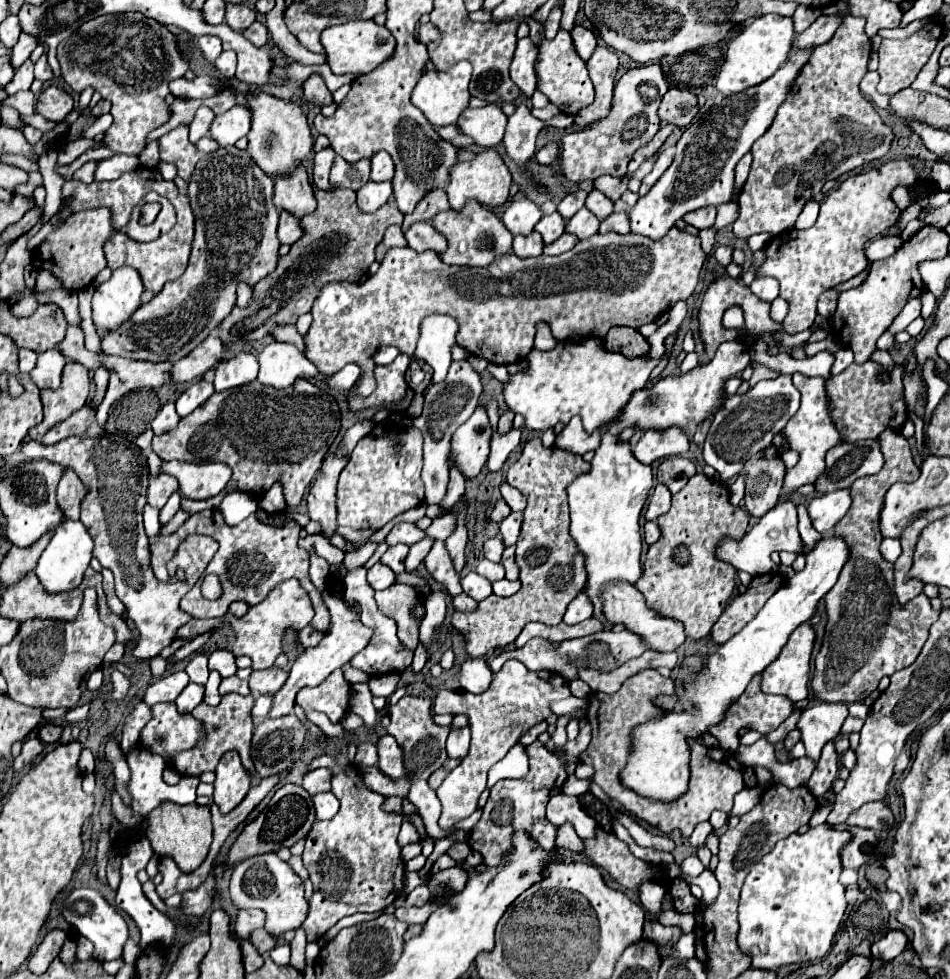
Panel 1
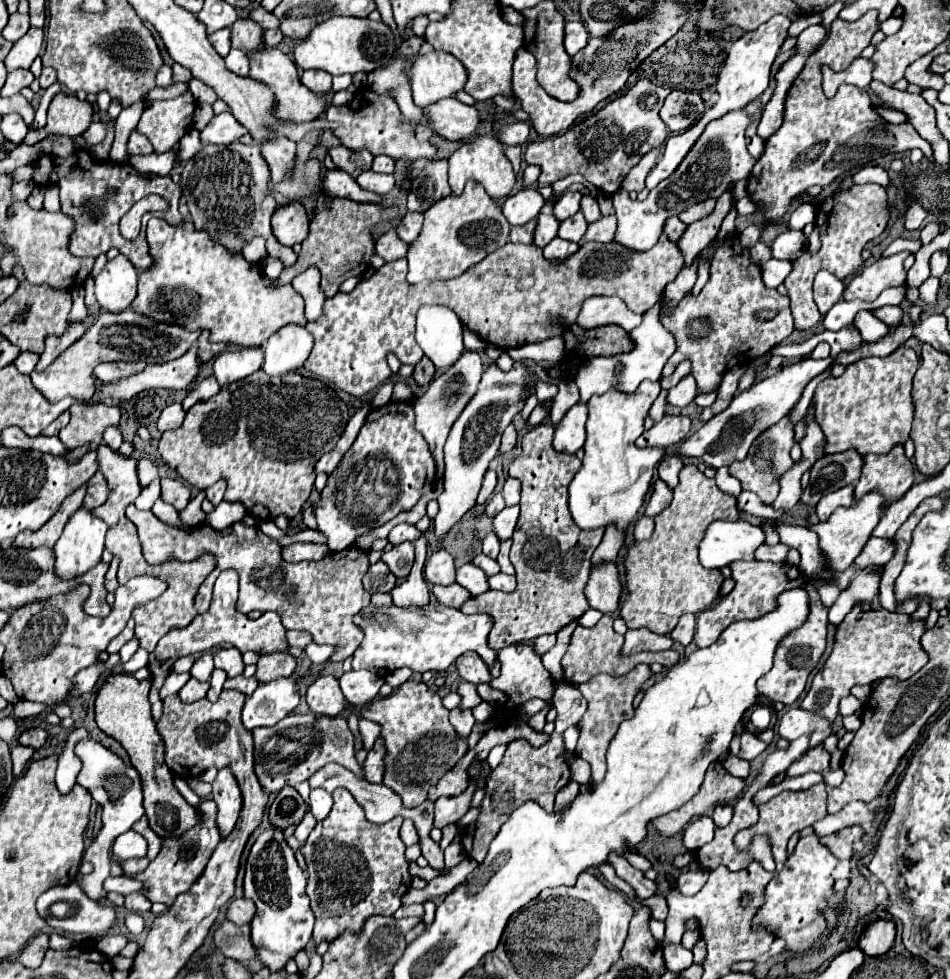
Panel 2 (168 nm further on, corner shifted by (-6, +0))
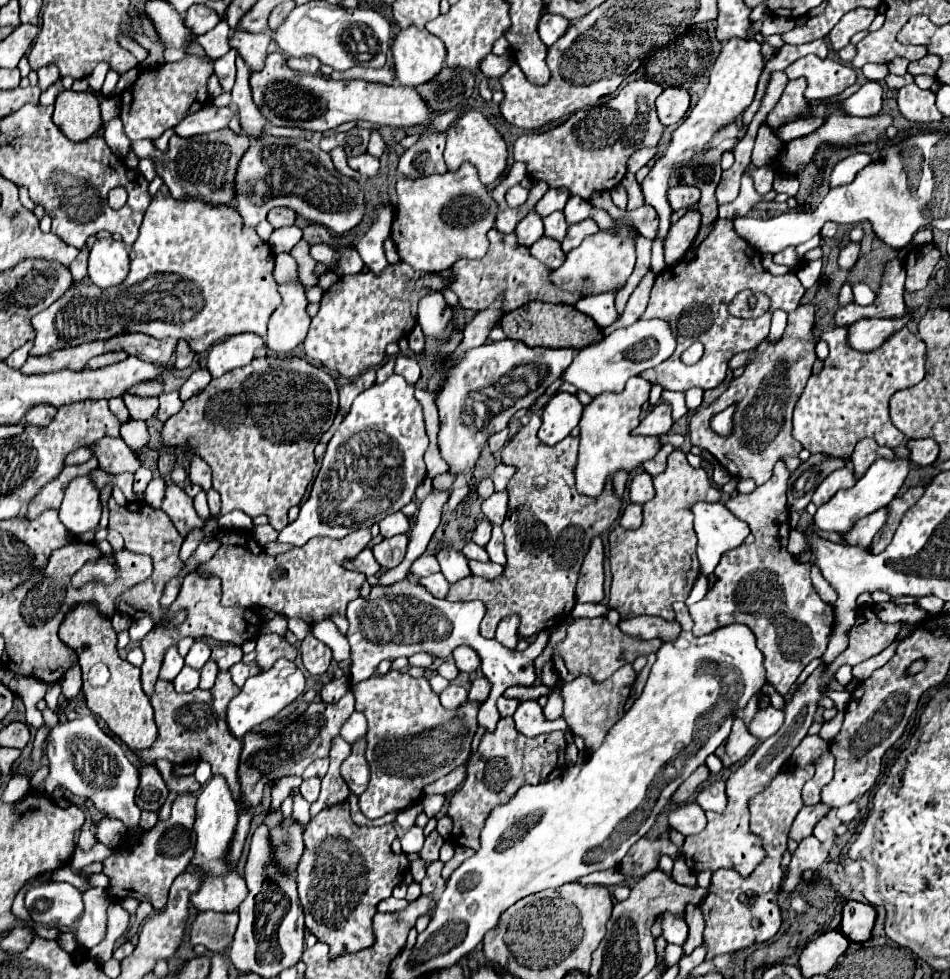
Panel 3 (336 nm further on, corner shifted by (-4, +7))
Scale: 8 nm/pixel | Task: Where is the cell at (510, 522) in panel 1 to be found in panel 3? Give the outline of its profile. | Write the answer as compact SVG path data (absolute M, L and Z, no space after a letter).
M494 492L490 498L486 498L482 502L482 512L494 526L500 526L504 522L506 512L508 512L508 494L506 492Z

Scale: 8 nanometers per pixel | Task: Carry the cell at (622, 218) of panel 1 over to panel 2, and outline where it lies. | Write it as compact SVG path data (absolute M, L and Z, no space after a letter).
M608 215L608 217L602 217L594 223L590 223L584 239L586 241L608 243L608 241L614 239L614 231L616 231L616 215Z

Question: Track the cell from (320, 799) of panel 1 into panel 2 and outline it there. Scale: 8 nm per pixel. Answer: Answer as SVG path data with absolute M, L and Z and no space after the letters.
M312 789L310 793L310 813L316 817L316 821L326 819L326 815L330 815L332 811L332 795L326 793L324 789Z

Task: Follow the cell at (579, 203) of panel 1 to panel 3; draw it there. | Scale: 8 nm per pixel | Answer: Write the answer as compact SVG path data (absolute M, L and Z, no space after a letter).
M564 188L548 190L548 192L544 194L544 198L538 200L534 212L544 218L544 216L548 216L548 214L552 214L552 212L556 212L556 210L564 210L564 204L566 204L566 202L568 202L568 192L566 192Z

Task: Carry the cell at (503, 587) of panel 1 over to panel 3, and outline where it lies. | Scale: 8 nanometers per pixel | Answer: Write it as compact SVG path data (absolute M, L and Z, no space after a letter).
M470 560L470 570L474 576L482 576L482 578L496 578L500 576L500 572L504 572L504 568L500 564L494 564L494 562L478 562L478 560Z

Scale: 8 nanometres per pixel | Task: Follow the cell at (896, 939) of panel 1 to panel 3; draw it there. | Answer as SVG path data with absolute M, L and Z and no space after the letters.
M848 900L842 908L840 932L844 932L844 936L848 936L848 940L852 942L864 942L870 938L874 920L876 920L876 912L870 904Z

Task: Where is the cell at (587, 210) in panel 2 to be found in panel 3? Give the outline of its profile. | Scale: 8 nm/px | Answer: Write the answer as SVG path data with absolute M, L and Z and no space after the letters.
M572 196L572 198L568 200L566 208L564 208L564 216L566 216L568 224L576 224L576 222L586 220L586 218L590 216L590 210L592 210L590 202L586 202L586 200L578 198L578 196Z

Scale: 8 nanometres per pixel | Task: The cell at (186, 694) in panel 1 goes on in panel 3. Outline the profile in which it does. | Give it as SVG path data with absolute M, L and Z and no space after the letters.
M184 666L180 670L180 674L172 680L172 684L174 684L176 692L192 692L198 688L198 680L200 680L200 674L194 668Z

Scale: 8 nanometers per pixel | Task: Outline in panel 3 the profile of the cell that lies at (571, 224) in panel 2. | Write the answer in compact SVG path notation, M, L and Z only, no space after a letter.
M554 212L552 216L544 218L544 236L552 238L552 240L564 240L568 230L568 224L564 220L564 212Z

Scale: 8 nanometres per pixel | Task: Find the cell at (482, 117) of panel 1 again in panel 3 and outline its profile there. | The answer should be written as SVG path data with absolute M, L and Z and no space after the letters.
M272 52L266 58L266 66L260 72L250 76L254 104L260 108L262 116L274 126L302 128L310 132L334 130L348 120L370 120L378 126L406 128L420 126L432 120L430 108L418 96L414 88L388 86L382 82L366 80L332 80L322 74L304 74L290 70L286 58L278 52Z

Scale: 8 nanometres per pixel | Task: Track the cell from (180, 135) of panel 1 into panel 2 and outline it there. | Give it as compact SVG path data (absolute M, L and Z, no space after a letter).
M184 93L170 101L154 101L144 109L138 131L144 133L154 151L172 151L190 129L190 119L196 107L192 93Z

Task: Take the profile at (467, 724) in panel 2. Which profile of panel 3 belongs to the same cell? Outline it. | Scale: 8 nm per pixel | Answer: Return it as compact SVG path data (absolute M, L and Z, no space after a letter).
M450 684L444 692L440 692L440 702L448 710L462 706L466 700L468 700L468 692L462 686L456 686L456 684Z

